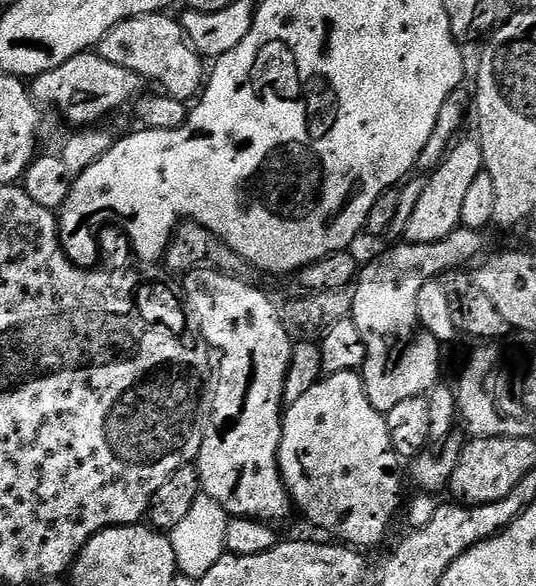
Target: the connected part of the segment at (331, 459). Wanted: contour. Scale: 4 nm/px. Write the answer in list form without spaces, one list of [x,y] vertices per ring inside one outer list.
[[[344,371],[334,375],[325,375],[318,379],[315,385],[311,385],[311,389],[307,389],[307,393],[303,393],[303,397],[299,397],[299,401],[290,403],[284,408],[281,421],[281,444],[277,450],[277,464],[281,470],[281,479],[285,482],[285,489],[289,492],[292,506],[296,510],[298,507],[319,530],[326,531],[329,534],[326,536],[332,537],[334,540],[354,549],[379,546],[384,541],[385,534],[388,533],[389,526],[392,525],[393,518],[397,515],[397,510],[400,507],[402,510],[401,475],[403,479],[403,460],[400,455],[395,453],[395,449],[391,445],[391,433],[387,429],[387,421],[383,412],[375,409],[375,405],[371,405],[371,401],[365,392],[364,378],[357,371]]]

